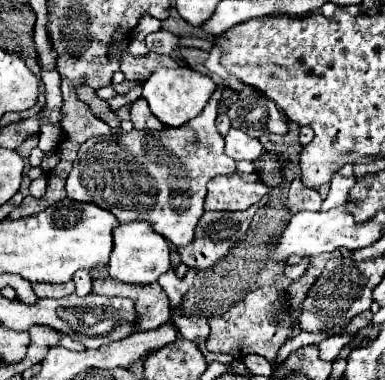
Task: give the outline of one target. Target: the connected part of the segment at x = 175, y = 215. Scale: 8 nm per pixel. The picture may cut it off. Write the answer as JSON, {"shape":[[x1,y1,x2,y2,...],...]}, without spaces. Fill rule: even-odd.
{"shape":[[217,84,207,108,197,118,179,128,168,127,159,132,131,130,129,134,123,130,113,130,113,134,89,138,83,142,67,178,67,198,75,202,91,202,99,208,105,208,119,222,145,220,153,226,155,232,165,236,175,246,189,244,193,240,193,230,203,214,207,182,217,174,235,172,235,160,223,152,223,136,215,124,223,88,223,84]]}

